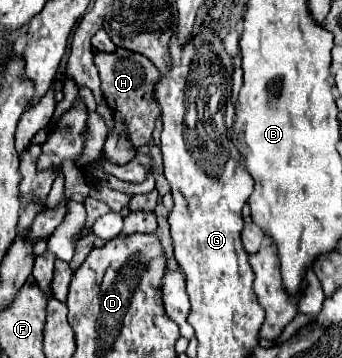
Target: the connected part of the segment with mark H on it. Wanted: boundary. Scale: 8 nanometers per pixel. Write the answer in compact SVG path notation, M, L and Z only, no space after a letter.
M117 49L115 53L95 53L95 67L99 69L101 91L113 111L113 117L121 123L125 121L125 127L129 127L129 141L135 147L147 145L151 141L155 119L161 113L161 107L153 95L155 85L161 79L157 67L147 57L129 49Z

